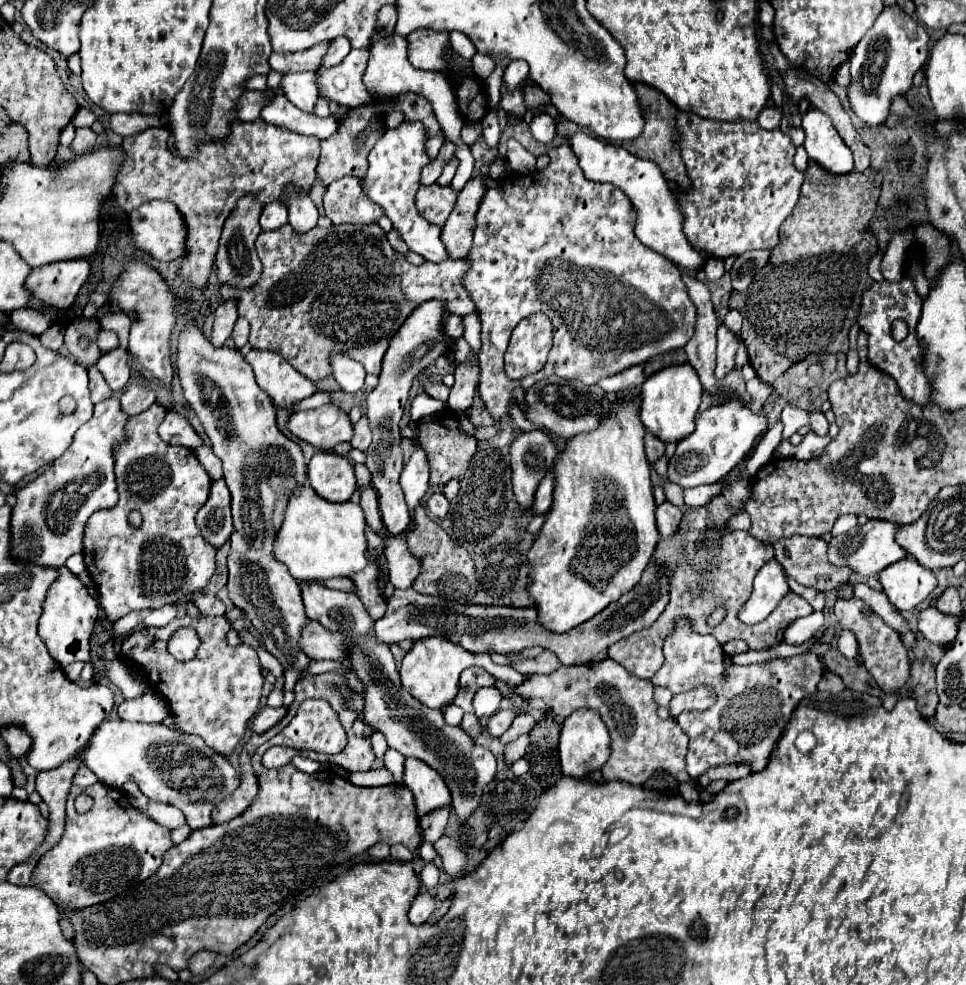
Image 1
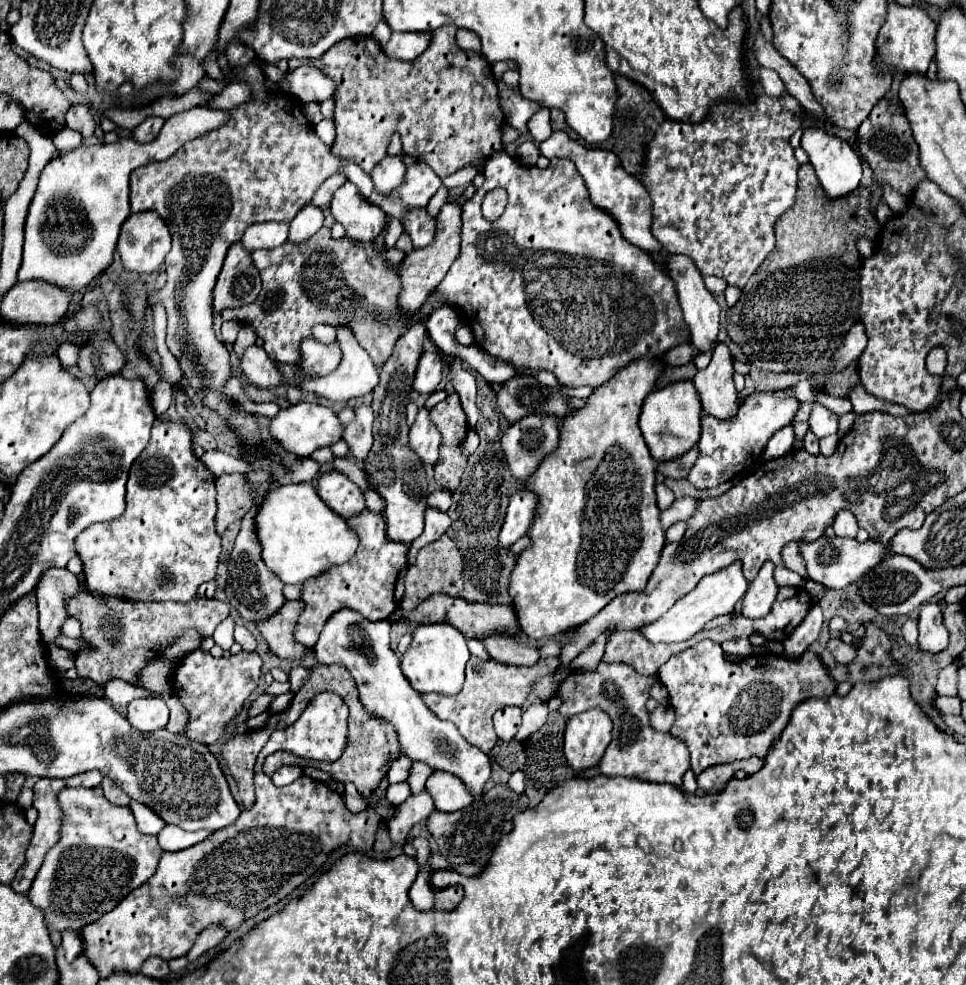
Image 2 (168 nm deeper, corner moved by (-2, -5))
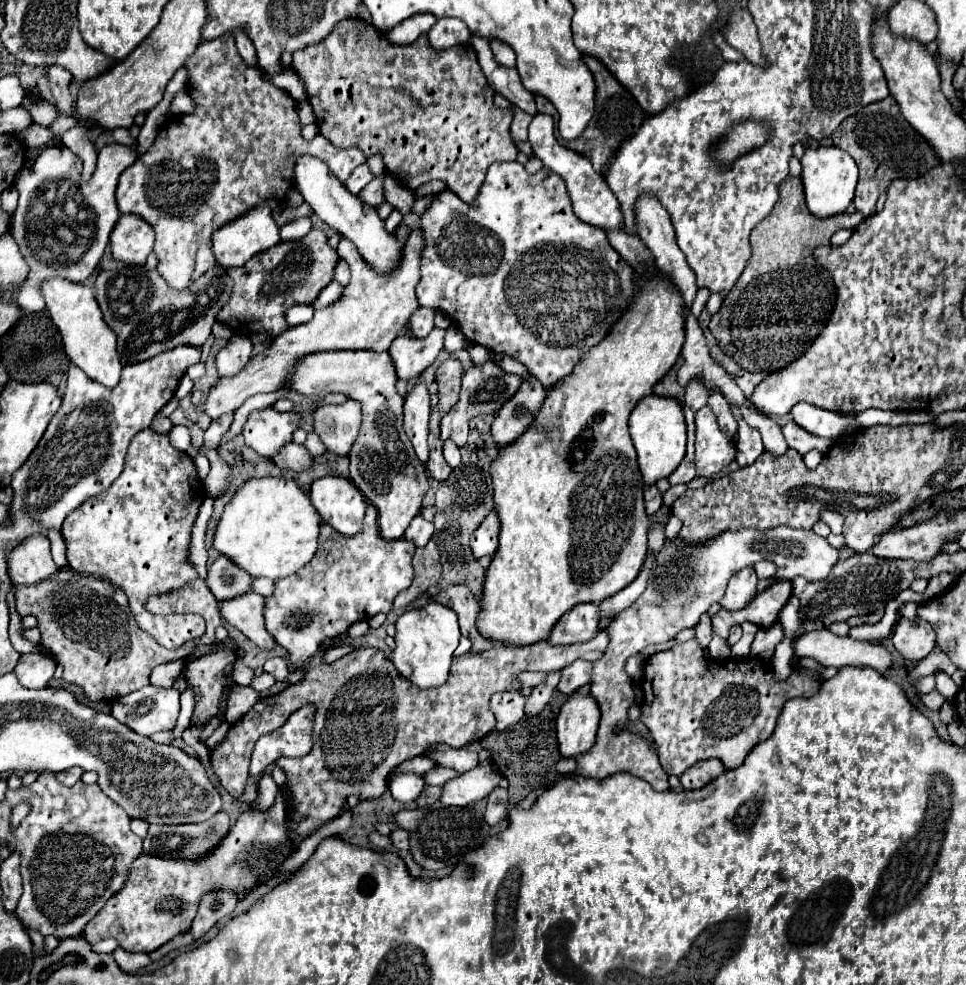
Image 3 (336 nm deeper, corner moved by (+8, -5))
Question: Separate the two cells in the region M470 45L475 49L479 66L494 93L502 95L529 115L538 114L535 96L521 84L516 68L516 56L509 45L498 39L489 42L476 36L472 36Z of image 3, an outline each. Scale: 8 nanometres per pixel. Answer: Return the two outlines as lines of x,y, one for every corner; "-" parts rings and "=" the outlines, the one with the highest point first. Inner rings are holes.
472,36
470,45
475,49
479,66
494,93
502,95
507,101
529,115
538,114
535,96
524,89
517,68
502,67
497,64
487,39
=
492,39
490,46
497,64
508,68
516,67
516,56
509,45
498,41
498,39

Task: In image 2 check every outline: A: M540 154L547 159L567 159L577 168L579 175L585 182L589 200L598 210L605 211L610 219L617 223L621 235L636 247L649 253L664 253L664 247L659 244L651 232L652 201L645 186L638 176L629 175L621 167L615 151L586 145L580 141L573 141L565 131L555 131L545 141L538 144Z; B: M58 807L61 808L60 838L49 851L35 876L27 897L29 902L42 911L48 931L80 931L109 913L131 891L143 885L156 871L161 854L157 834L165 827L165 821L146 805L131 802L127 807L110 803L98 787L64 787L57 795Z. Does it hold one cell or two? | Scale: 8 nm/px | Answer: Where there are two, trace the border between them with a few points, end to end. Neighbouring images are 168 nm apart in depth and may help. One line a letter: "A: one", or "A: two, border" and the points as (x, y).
A: one
B: two, border (128, 806), (133, 815), (135, 826), (141, 832), (155, 836)

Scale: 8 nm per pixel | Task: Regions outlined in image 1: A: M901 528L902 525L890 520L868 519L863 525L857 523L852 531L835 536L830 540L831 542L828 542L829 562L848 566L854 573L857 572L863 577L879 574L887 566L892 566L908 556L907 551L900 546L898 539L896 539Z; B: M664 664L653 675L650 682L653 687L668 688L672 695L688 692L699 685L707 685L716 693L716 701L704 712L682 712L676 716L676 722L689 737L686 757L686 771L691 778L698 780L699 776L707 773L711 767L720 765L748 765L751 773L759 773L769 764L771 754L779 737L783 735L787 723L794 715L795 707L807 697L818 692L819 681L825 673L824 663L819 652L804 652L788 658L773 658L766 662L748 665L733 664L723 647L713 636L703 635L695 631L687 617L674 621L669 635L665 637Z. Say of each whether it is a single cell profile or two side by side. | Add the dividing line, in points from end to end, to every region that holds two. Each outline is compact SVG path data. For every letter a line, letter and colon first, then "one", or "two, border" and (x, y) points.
A: one
B: one

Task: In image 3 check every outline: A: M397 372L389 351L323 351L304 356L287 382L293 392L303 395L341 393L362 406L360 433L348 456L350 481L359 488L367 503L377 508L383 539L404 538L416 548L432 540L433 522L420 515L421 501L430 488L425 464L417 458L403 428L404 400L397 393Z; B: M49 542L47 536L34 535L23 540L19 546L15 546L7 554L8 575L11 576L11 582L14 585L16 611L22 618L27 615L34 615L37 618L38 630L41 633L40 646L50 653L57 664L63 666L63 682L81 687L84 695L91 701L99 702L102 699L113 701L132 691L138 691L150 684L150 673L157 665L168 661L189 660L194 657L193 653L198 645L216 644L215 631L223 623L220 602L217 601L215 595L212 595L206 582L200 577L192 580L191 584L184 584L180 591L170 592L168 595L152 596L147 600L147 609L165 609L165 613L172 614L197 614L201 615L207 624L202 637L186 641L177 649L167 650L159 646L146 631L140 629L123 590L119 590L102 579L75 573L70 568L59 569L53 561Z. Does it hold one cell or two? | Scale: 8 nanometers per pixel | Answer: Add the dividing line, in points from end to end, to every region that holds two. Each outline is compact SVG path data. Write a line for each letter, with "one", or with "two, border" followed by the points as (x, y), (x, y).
A: two, border (419, 514), (405, 527), (402, 534), (403, 537)
B: two, border (58, 568), (50, 577), (41, 582), (14, 587)

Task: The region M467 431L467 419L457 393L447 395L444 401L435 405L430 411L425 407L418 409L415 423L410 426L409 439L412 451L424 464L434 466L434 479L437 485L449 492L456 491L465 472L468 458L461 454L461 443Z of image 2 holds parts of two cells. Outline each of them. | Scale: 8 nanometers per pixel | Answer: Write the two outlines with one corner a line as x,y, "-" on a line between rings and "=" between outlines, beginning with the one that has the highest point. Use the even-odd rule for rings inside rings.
447,395
430,410
430,416
442,437
434,479
442,489
456,491
468,460
461,454
461,443
467,435
468,425
459,395
=
425,407
418,409
415,423
409,430
410,447
424,464
435,466
442,441
440,431
431,420
430,411

